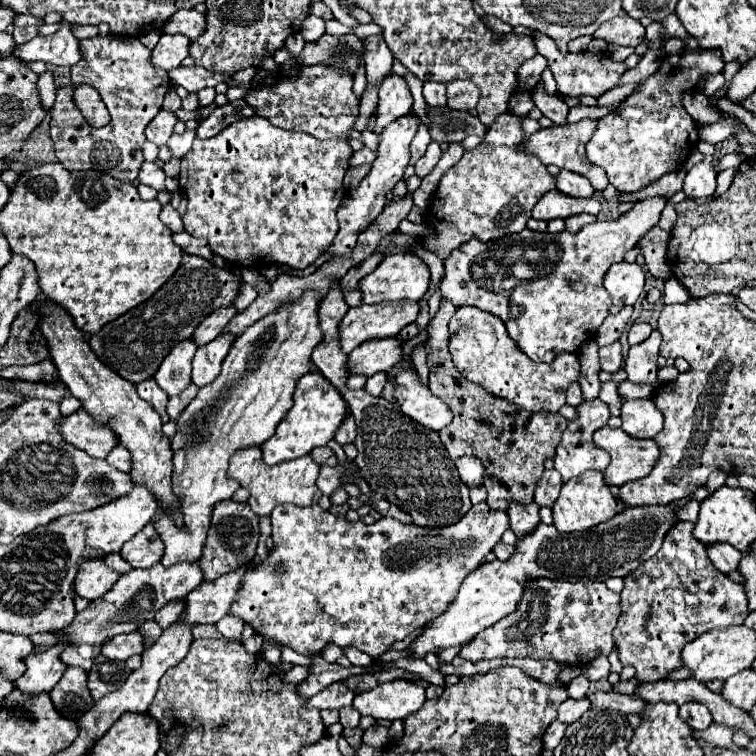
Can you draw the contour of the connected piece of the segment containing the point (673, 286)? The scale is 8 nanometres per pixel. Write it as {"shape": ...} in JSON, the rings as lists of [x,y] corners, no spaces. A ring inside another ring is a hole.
{"shape":[[[671,277],[665,281],[663,301],[665,303],[687,303],[687,301],[691,301],[691,295],[685,287],[681,287],[681,283],[675,277]]]}

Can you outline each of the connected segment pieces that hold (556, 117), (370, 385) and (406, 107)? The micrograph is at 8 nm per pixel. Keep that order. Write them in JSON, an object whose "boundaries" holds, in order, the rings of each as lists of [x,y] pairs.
{"boundaries":[[[[535,87],[533,89],[533,101],[535,101],[535,107],[539,107],[539,111],[553,121],[553,125],[557,127],[563,127],[567,125],[567,103],[561,99],[561,97],[551,97],[545,93],[545,89],[539,89]]],[[[377,373],[377,375],[373,375],[373,377],[367,379],[367,383],[365,383],[363,389],[365,389],[369,395],[379,397],[381,391],[383,391],[383,385],[385,385],[385,373]]],[[[391,73],[385,77],[385,83],[379,87],[379,105],[377,105],[377,127],[375,133],[381,133],[381,129],[395,121],[397,117],[403,117],[411,111],[413,95],[409,89],[409,83],[405,77]]]]}

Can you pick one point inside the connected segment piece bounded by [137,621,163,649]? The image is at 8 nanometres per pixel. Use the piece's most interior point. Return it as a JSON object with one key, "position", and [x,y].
{"position":[150,630]}

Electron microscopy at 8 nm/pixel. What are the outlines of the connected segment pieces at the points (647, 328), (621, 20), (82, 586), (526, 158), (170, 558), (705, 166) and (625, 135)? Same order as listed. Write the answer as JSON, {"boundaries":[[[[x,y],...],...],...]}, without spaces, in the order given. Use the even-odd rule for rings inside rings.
{"boundaries":[[[[635,323],[631,329],[629,329],[629,345],[639,345],[643,343],[649,335],[651,335],[653,327],[649,323]]],[[[621,13],[621,15],[605,21],[593,33],[593,37],[605,39],[607,43],[637,47],[641,41],[645,41],[645,27],[637,19],[629,17],[627,13]]],[[[85,559],[77,571],[73,587],[79,597],[95,601],[105,595],[105,591],[109,591],[117,579],[119,575],[105,567],[103,559]]],[[[505,113],[497,117],[495,123],[487,129],[483,143],[467,151],[441,177],[427,215],[433,217],[427,219],[427,225],[433,233],[409,235],[401,231],[391,231],[387,235],[389,245],[393,245],[395,249],[403,249],[407,253],[415,253],[417,247],[425,247],[439,259],[447,259],[451,251],[467,239],[479,239],[483,243],[489,243],[493,239],[501,239],[523,231],[531,217],[531,209],[533,219],[541,221],[567,219],[577,213],[599,213],[601,203],[593,197],[581,199],[569,197],[565,193],[561,195],[561,191],[555,189],[555,177],[547,173],[547,167],[535,155],[525,155],[525,151],[521,151],[521,139],[525,139],[525,133],[521,131],[517,115]]],[[[305,291],[299,301],[247,327],[243,335],[235,339],[217,379],[201,387],[197,397],[177,417],[177,433],[171,439],[175,465],[173,493],[183,505],[185,529],[177,529],[173,519],[165,513],[155,521],[155,529],[165,543],[163,565],[169,567],[201,557],[213,505],[231,499],[239,487],[237,481],[227,479],[229,457],[239,449],[267,441],[289,411],[289,405],[293,405],[297,379],[309,373],[311,351],[321,341],[321,329],[317,327],[319,299],[315,291]]],[[[699,141],[699,151],[703,151],[705,155],[705,161],[697,163],[685,177],[685,183],[683,183],[683,193],[689,197],[689,199],[703,199],[707,195],[712,195],[717,187],[717,172],[714,167],[711,167],[711,161],[713,158],[714,145],[705,143],[705,141]]],[[[685,49],[665,59],[671,59],[671,63],[663,63],[653,75],[639,81],[639,87],[623,99],[617,111],[599,119],[587,143],[587,159],[603,167],[609,183],[623,193],[637,193],[683,165],[685,157],[699,141],[697,123],[683,107],[683,93],[689,87],[699,87],[701,79],[725,67],[721,51],[715,49]]]]}

